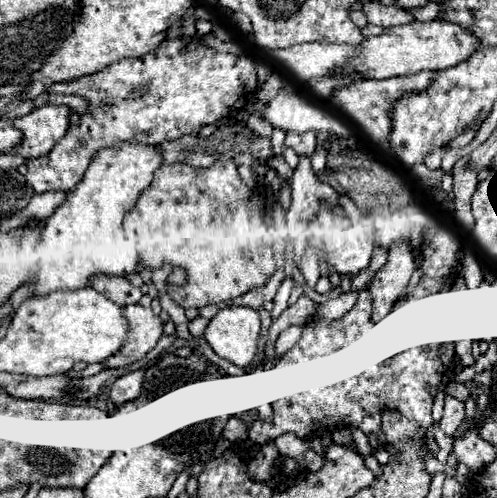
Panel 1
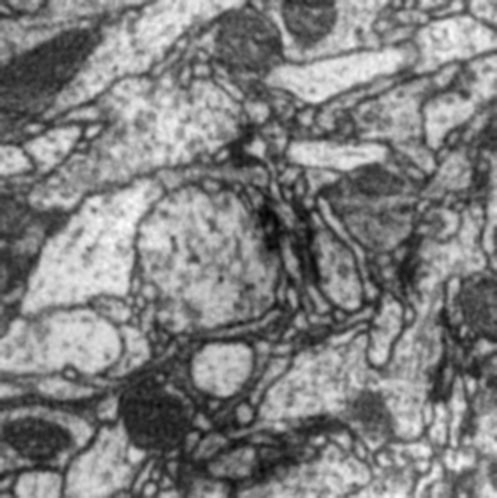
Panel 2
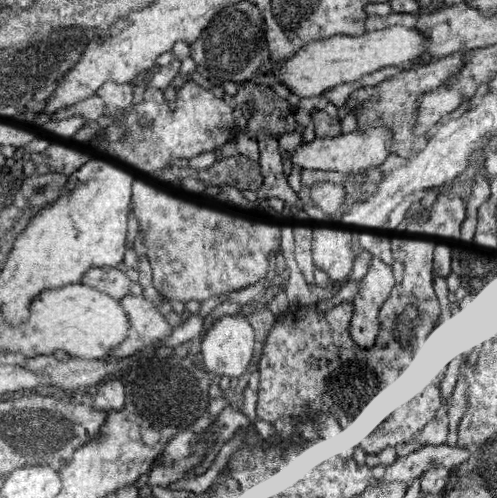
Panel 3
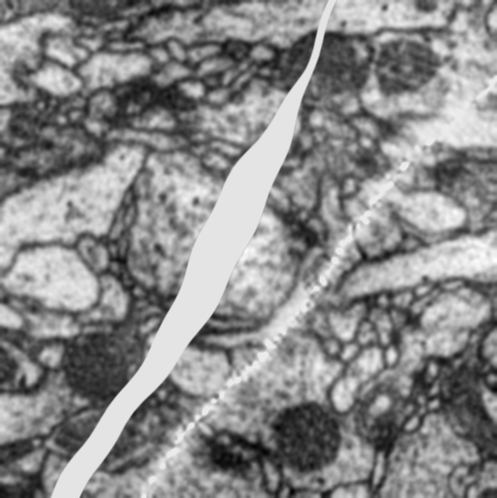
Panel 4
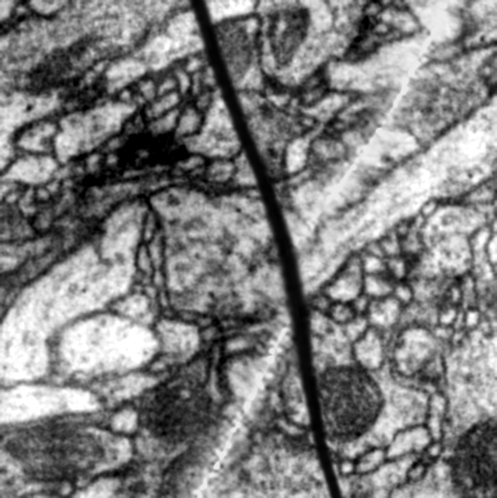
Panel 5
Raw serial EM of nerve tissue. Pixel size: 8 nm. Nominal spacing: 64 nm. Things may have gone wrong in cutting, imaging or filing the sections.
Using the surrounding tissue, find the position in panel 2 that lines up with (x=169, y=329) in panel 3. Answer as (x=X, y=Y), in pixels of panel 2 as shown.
(x=162, y=356)

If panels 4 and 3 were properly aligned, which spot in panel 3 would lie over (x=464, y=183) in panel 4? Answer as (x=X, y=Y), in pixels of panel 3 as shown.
(x=386, y=106)

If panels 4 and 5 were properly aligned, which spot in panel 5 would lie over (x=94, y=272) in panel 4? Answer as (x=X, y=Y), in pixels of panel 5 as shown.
(x=136, y=326)

